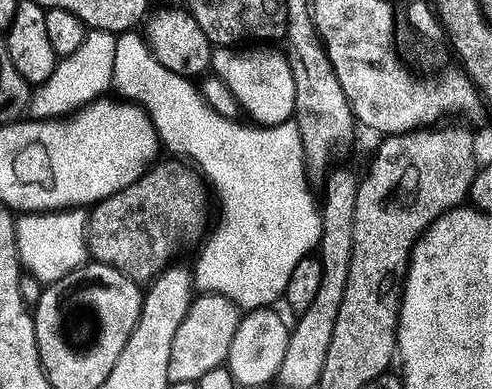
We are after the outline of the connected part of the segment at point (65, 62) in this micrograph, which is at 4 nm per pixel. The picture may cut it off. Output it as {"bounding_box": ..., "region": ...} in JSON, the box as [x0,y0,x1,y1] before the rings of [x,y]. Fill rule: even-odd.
{"bounding_box":[28,31,117,121],"region":[[[92,31],[85,42],[69,58],[60,60],[53,77],[32,92],[28,116],[32,120],[47,121],[68,118],[96,100],[104,98],[114,83],[113,70],[116,65],[117,37],[104,31]]]}

